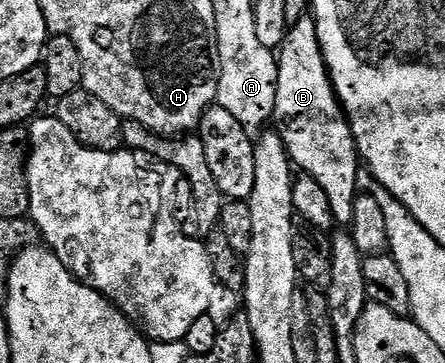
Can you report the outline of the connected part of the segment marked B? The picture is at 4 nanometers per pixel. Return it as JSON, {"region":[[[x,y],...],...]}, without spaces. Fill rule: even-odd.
{"region":[[[303,17],[289,24],[286,38],[276,51],[276,58],[278,88],[272,120],[276,133],[284,141],[291,164],[301,174],[311,175],[320,184],[320,189],[324,189],[328,205],[332,205],[335,224],[348,225],[352,219],[354,198],[360,193],[360,160],[354,149],[350,123],[346,120],[342,104],[338,102],[334,86],[330,84],[330,71],[322,56],[313,18]]]}

